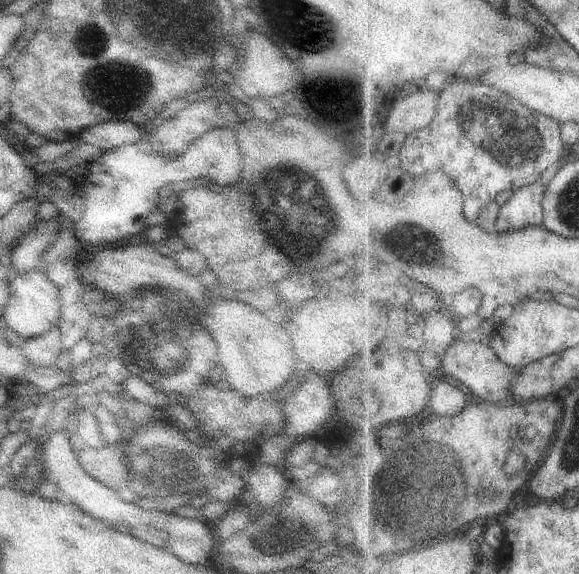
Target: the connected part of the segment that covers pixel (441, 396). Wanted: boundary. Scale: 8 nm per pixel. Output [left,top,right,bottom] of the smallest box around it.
[429,378,470,416]

